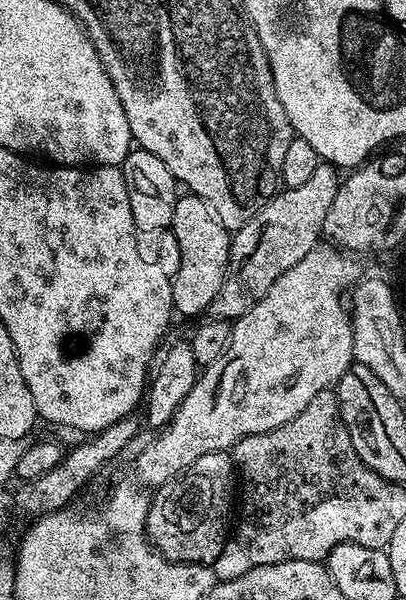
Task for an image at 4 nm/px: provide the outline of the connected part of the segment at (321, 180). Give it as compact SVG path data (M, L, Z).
M319 163L316 171L312 171L312 176L301 187L283 188L282 193L275 192L263 204L267 204L263 209L254 209L252 219L248 219L244 227L233 230L224 287L220 287L220 295L212 299L208 310L211 318L233 323L252 311L268 287L272 287L272 283L276 283L276 279L280 279L288 267L296 267L296 263L300 263L308 251L318 246L323 236L324 219L328 219L328 207L332 207L332 199L336 199L340 184L338 173L335 166Z

